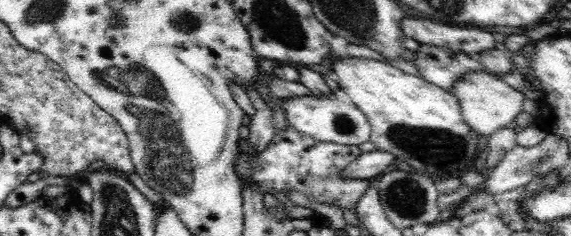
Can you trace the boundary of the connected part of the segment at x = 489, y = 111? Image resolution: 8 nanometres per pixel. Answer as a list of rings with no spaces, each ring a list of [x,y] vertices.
[[[466,73],[456,80],[451,93],[457,98],[463,121],[475,135],[488,136],[513,125],[515,117],[522,111],[521,103],[524,95],[491,73]]]

